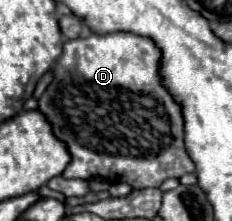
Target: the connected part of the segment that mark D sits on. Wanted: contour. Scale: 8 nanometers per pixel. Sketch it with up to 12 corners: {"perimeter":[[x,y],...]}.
{"perimeter":[[65,41],[39,111],[65,179],[195,173],[161,49]]}

